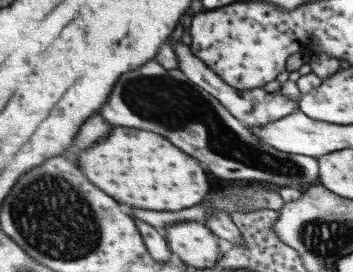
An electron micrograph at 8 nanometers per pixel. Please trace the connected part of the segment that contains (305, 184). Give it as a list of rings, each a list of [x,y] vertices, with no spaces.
[[[146,62],[146,66],[132,70],[130,74],[122,76],[118,80],[118,86],[114,86],[114,94],[110,94],[110,102],[106,102],[106,110],[102,114],[112,124],[124,124],[128,128],[140,128],[158,132],[176,146],[182,146],[188,154],[194,154],[208,172],[218,178],[234,182],[253,183],[264,181],[282,187],[296,187],[304,192],[312,184],[318,184],[319,167],[317,158],[301,154],[288,154],[286,151],[274,150],[274,146],[268,146],[266,142],[254,134],[241,120],[238,120],[213,94],[204,90],[194,82],[182,69],[166,69],[159,62]]]

